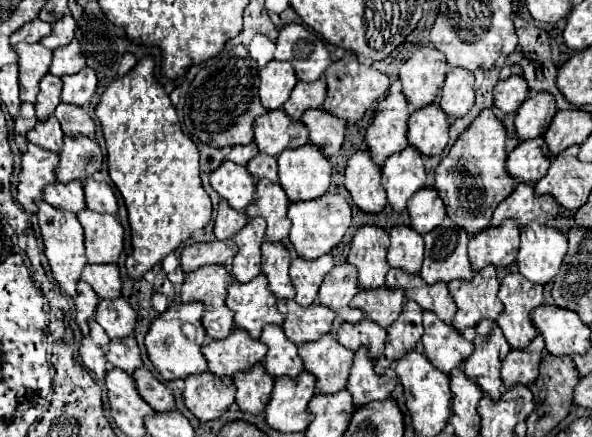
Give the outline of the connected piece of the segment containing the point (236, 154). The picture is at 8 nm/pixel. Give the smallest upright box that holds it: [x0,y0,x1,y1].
[226,142,258,166]

